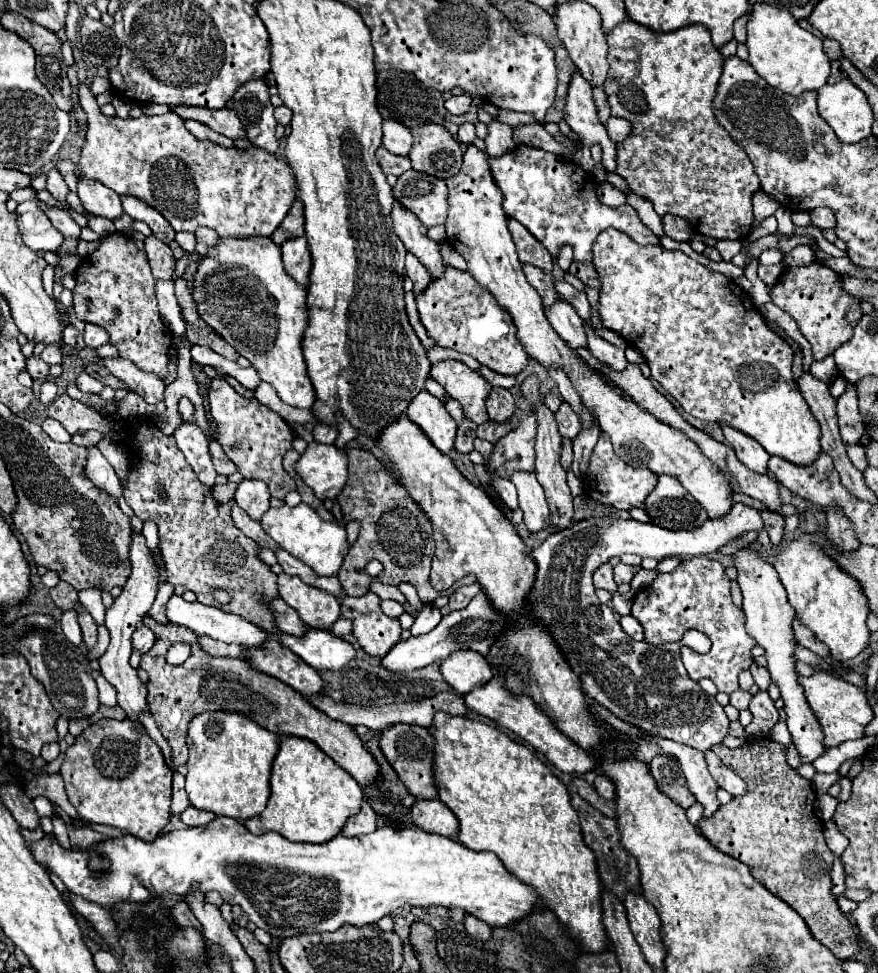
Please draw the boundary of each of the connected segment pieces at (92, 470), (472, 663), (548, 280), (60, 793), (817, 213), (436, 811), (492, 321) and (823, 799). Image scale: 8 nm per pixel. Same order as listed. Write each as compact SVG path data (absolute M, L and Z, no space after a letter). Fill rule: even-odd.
M96 446L90 448L90 456L88 456L84 476L96 488L102 488L106 494L110 494L114 500L122 498L122 484L114 472L114 468L108 464L108 460L102 456L102 452Z
M458 650L454 656L448 656L440 662L440 672L458 694L468 694L472 688L492 680L490 664L482 654L472 650Z
M522 264L522 272L528 280L528 284L540 294L544 306L550 306L556 300L556 290L554 290L554 276L544 272L538 266L532 264Z
M38 776L38 778L34 778L32 782L26 784L26 794L30 798L46 796L52 802L56 802L70 818L78 820L72 804L68 802L68 796L66 796L66 790L64 790L64 782L62 782L60 776Z
M816 208L810 212L810 216L812 216L812 226L820 230L836 226L836 214L830 208Z
M418 800L412 806L410 814L412 814L412 820L418 828L452 838L452 840L458 838L458 828L460 828L458 818L440 800Z
M446 266L444 274L432 278L426 290L416 296L416 304L428 336L438 346L468 354L498 374L516 376L526 368L528 356L522 352L522 344L518 344L510 314L498 308L494 296L480 288L470 272Z
M820 794L818 796L818 806L820 806L820 816L822 820L830 820L834 816L834 810L838 806L838 798L830 796L830 794Z

